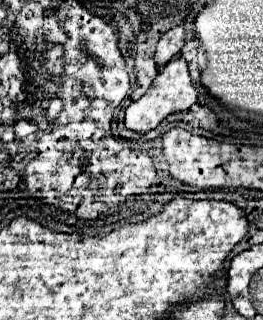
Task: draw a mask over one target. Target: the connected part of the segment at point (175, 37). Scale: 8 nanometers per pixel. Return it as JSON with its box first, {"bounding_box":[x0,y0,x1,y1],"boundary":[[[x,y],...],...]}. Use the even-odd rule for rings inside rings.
{"bounding_box":[156,25,184,67],"boundary":[[[182,25],[166,31],[162,35],[162,39],[158,41],[158,47],[156,47],[156,65],[162,67],[172,57],[176,57],[180,53],[182,45],[184,45],[184,27]]]}

